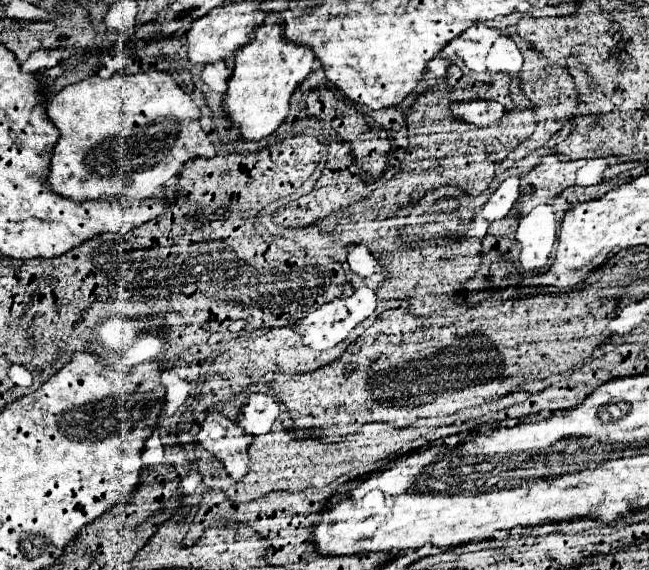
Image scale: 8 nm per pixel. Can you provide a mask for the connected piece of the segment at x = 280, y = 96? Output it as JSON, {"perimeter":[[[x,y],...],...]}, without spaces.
{"perimeter":[[[264,22],[256,30],[256,38],[242,46],[234,60],[234,72],[228,80],[228,90],[224,96],[226,120],[236,128],[238,136],[248,142],[258,142],[276,132],[286,120],[290,96],[312,72],[314,54],[310,48],[292,44],[288,38],[284,38],[278,24]]]}

